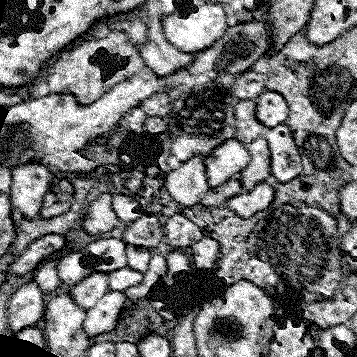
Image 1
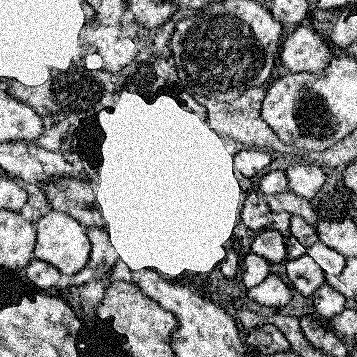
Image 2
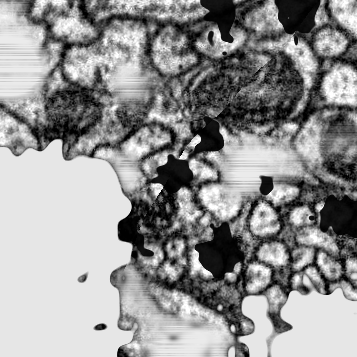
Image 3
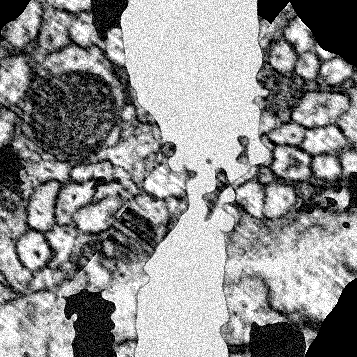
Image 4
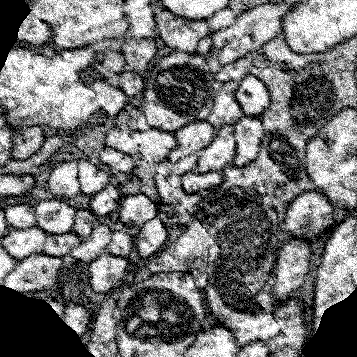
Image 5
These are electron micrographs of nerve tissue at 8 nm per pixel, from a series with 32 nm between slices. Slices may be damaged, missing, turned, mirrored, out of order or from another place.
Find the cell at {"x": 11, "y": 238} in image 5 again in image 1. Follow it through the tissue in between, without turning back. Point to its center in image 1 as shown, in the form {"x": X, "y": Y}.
{"x": 86, "y": 292}

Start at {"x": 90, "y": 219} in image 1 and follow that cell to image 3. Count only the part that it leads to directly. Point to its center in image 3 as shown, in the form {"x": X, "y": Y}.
{"x": 275, "y": 301}

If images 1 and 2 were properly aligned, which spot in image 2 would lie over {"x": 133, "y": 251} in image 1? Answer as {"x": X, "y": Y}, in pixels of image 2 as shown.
{"x": 290, "y": 252}

